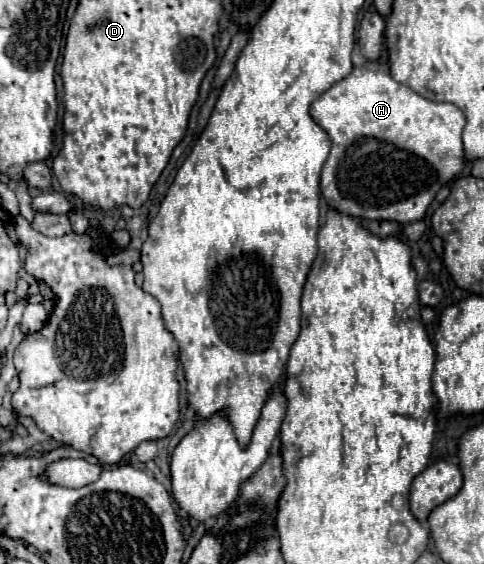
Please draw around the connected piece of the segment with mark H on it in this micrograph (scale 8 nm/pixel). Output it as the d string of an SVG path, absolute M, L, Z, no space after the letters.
M365 63L355 67L349 77L335 83L311 105L313 121L329 135L331 153L321 173L321 193L329 209L365 219L365 221L397 221L401 225L421 221L427 215L437 191L465 169L465 153L461 133L465 113L453 103L437 103L421 97L413 89L391 77L389 63Z

